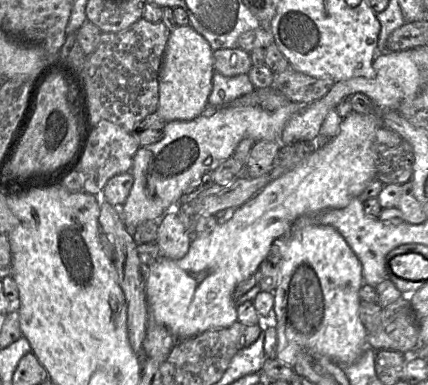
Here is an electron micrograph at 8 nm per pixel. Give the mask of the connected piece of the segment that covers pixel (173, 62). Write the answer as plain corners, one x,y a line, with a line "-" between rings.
190,25
176,27
170,33
159,73
159,115
166,122
201,116
209,105
214,73
213,50
208,41

